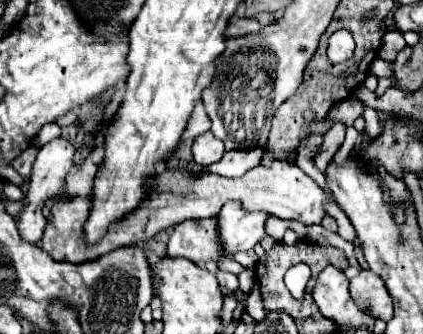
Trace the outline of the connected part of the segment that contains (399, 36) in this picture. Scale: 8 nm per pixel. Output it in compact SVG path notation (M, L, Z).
M392 30L383 36L382 48L386 53L381 52L381 47L377 51L377 56L385 61L394 61L398 52L406 46L403 34L398 30Z

